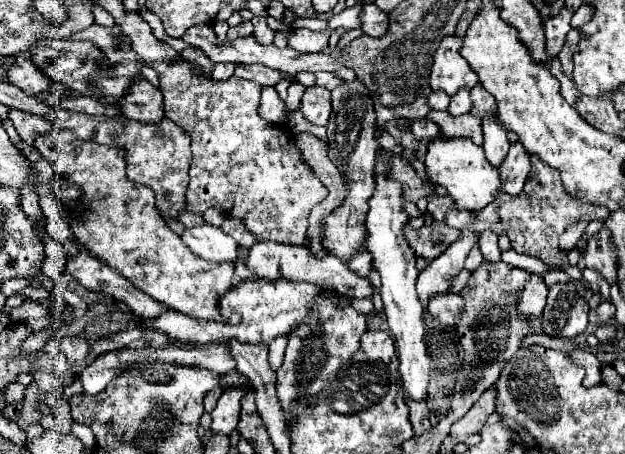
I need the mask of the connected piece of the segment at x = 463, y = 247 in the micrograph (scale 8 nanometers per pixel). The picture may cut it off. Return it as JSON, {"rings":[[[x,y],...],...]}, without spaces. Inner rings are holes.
{"rings":[[[463,230],[463,238],[453,242],[441,256],[433,258],[427,268],[423,268],[417,276],[417,294],[421,306],[427,312],[427,304],[437,294],[447,294],[451,290],[453,278],[463,270],[465,256],[473,246],[477,246],[477,232]]]}

